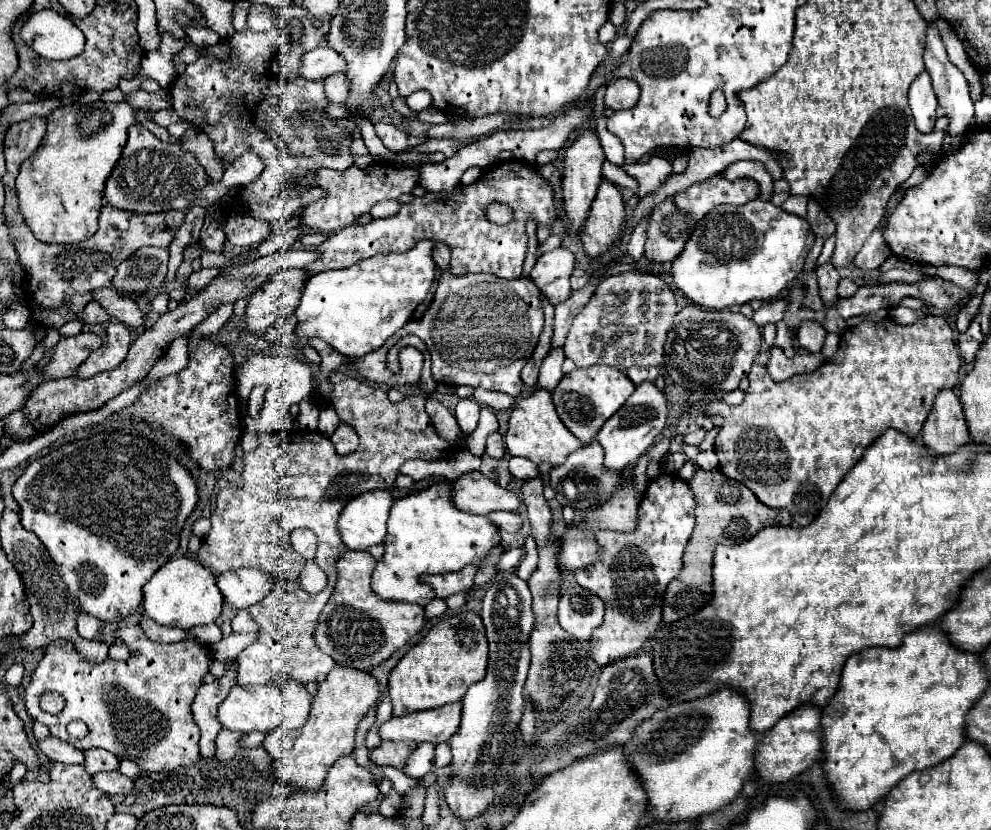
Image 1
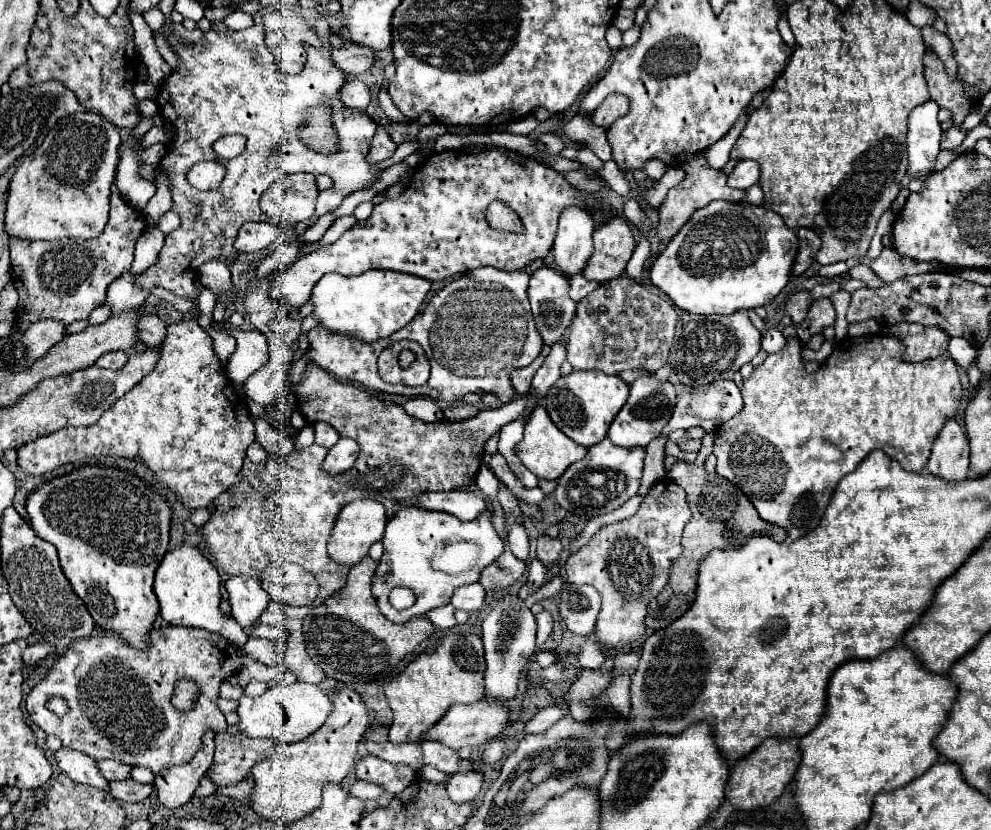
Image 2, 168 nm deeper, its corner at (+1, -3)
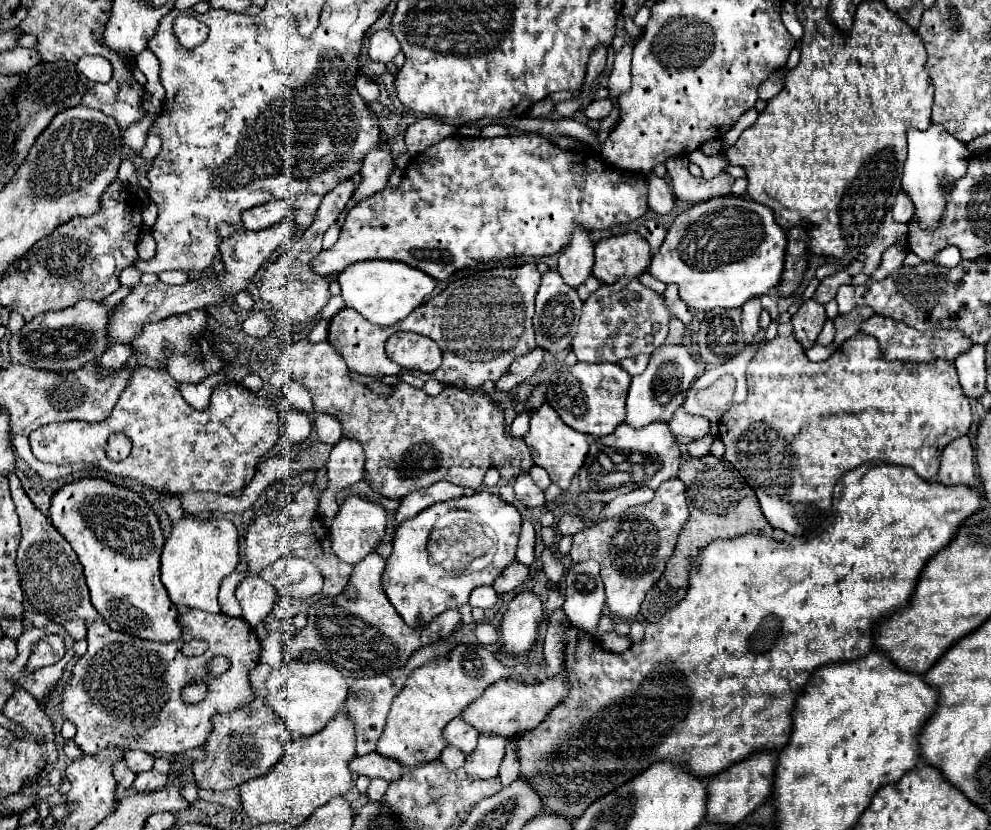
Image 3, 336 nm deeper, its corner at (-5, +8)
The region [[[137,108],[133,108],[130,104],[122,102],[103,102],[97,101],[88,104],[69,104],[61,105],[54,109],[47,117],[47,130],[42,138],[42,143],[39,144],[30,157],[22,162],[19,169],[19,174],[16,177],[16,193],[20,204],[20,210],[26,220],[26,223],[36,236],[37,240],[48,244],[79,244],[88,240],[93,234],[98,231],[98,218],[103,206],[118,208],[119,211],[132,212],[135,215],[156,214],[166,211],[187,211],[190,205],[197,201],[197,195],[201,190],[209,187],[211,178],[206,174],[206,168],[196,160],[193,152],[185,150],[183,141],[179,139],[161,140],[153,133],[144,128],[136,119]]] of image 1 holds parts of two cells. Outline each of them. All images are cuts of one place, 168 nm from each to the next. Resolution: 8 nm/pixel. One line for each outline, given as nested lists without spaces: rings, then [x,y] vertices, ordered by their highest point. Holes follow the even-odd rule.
[[[97,101],[88,104],[61,105],[47,117],[47,130],[30,157],[22,162],[16,177],[16,193],[20,210],[37,240],[48,244],[79,244],[98,231],[102,189],[107,176],[122,155],[128,129],[135,123],[137,108],[122,102]]]
[[[135,123],[128,129],[122,155],[103,185],[102,204],[135,215],[177,210],[186,212],[197,201],[201,190],[211,183],[206,168],[196,159],[193,152],[185,150],[183,141],[161,140],[142,124]]]

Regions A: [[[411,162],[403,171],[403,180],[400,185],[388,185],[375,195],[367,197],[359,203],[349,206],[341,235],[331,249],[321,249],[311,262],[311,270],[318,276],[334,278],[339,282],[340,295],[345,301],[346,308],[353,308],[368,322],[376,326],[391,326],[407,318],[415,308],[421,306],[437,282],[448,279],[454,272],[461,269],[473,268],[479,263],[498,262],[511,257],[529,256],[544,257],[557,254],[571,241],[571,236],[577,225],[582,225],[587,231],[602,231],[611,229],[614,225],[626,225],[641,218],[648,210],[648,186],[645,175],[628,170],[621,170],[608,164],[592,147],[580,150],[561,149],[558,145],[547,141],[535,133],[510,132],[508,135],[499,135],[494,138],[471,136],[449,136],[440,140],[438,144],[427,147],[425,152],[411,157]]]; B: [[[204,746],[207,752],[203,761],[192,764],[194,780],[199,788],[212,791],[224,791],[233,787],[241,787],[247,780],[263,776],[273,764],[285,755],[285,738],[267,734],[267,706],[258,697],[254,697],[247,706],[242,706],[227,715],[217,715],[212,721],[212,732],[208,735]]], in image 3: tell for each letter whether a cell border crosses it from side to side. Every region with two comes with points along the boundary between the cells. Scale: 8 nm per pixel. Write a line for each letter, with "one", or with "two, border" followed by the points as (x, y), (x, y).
A: two, border (339, 274), (345, 267), (357, 261), (390, 259), (402, 261), (416, 267), (437, 281)
B: one

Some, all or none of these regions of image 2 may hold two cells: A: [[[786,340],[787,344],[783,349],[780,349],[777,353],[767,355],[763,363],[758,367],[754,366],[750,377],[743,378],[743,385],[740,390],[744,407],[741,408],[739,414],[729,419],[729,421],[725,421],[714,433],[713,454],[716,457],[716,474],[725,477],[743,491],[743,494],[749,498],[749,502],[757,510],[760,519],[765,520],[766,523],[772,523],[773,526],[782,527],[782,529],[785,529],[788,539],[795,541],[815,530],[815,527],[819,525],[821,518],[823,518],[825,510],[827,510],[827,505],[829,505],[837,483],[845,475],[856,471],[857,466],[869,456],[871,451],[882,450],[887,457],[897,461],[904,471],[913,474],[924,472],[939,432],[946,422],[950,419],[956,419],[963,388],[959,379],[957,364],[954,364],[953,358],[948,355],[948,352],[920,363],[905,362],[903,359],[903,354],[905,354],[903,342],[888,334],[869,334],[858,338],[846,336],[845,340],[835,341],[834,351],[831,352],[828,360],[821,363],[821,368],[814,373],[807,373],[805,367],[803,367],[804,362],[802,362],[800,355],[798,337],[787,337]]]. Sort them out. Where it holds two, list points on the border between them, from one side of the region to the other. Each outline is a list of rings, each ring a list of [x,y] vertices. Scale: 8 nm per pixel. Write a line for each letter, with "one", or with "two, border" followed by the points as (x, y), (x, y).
A: one

